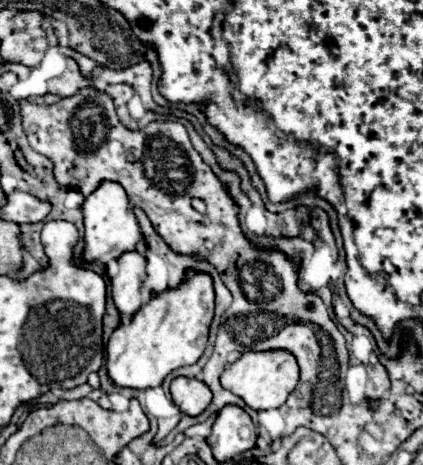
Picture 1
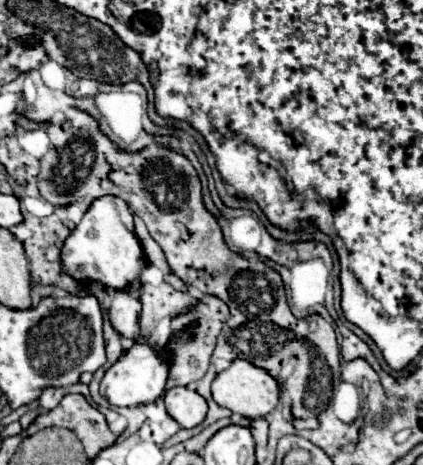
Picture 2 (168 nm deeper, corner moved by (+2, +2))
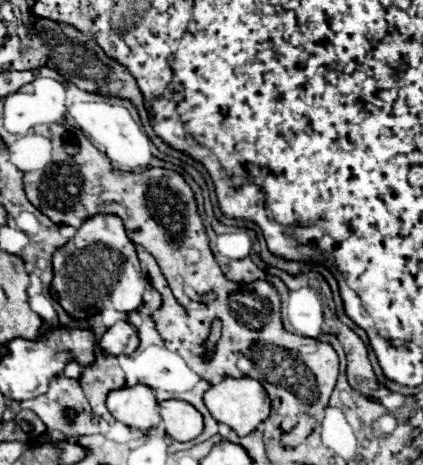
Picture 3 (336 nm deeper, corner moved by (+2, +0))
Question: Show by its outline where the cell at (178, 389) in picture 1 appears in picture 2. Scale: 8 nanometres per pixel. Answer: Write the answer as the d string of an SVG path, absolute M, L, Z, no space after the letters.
M170 388L164 394L166 412L182 426L182 428L194 428L198 426L208 412L206 400L188 388Z

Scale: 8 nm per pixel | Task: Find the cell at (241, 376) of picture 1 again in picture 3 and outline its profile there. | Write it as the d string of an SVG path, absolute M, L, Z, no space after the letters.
M226 376L220 384L214 384L214 386L210 386L206 390L204 402L206 402L210 414L214 416L214 420L218 420L220 424L230 426L240 436L246 436L252 430L256 430L256 426L260 422L264 422L268 418L268 414L270 414L268 392L262 388L262 384L258 380L254 380L250 376L240 376L240 378Z

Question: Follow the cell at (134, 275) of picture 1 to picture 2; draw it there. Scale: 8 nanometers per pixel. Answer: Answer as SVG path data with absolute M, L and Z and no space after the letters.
M114 292L110 306L110 322L120 336L130 340L140 338L140 300L128 292Z

